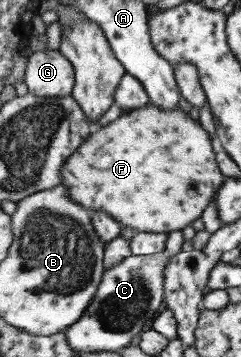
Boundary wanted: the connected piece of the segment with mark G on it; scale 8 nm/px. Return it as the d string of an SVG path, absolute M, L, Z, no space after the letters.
M47 48L28 55L24 82L35 96L65 97L74 92L76 71L61 51Z

